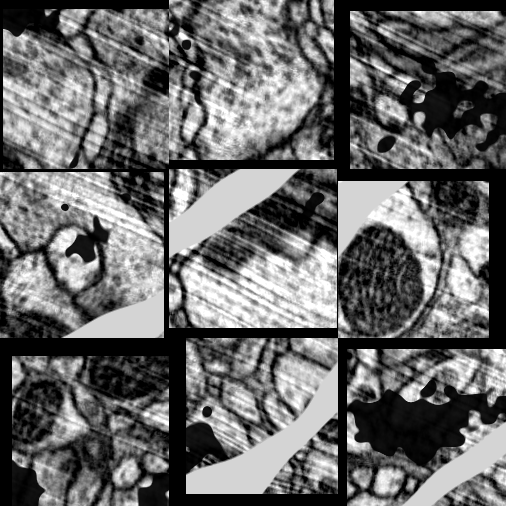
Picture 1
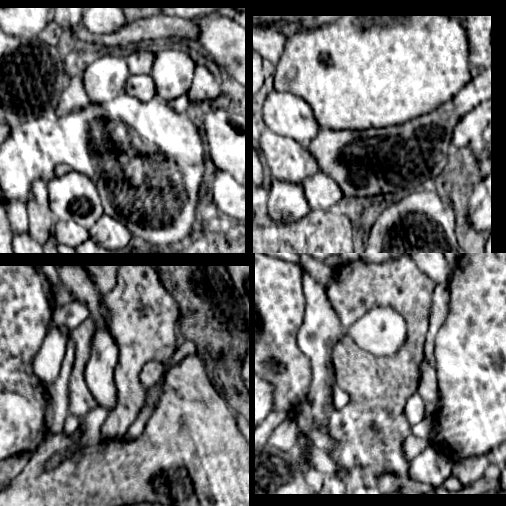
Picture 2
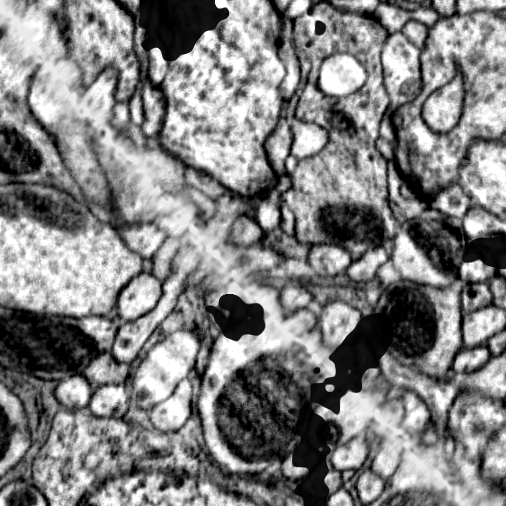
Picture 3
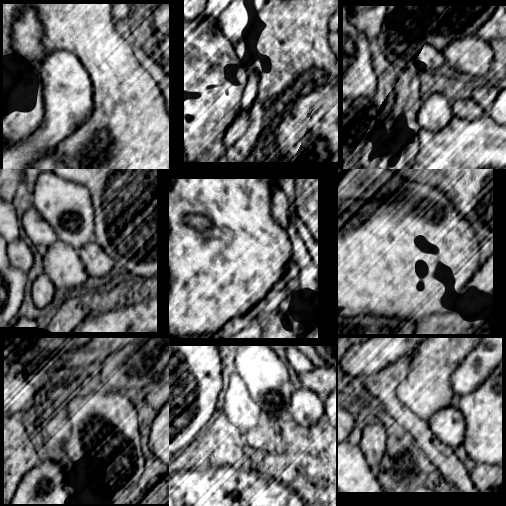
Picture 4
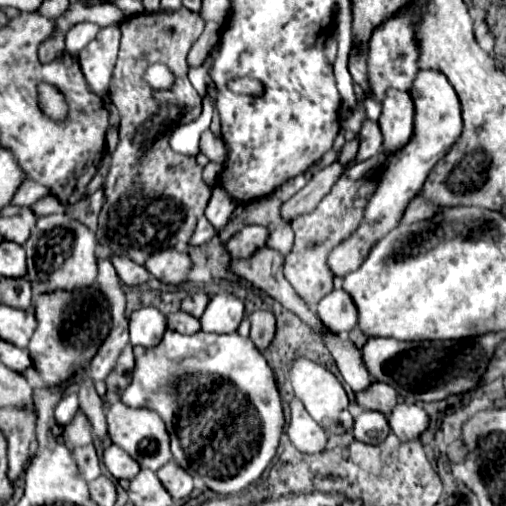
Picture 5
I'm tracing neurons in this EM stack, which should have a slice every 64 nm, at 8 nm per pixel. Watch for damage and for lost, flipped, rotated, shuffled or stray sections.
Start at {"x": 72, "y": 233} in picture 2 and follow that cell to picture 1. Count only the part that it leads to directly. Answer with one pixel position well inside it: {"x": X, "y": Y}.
{"x": 280, "y": 414}

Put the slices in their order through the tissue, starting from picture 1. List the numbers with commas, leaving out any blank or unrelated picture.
1, 4, 5, 3, 2

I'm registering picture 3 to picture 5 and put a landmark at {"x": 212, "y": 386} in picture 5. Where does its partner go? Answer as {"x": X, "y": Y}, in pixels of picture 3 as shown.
{"x": 264, "y": 371}

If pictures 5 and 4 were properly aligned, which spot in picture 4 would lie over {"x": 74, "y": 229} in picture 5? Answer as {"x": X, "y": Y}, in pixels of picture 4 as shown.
{"x": 357, "y": 32}

